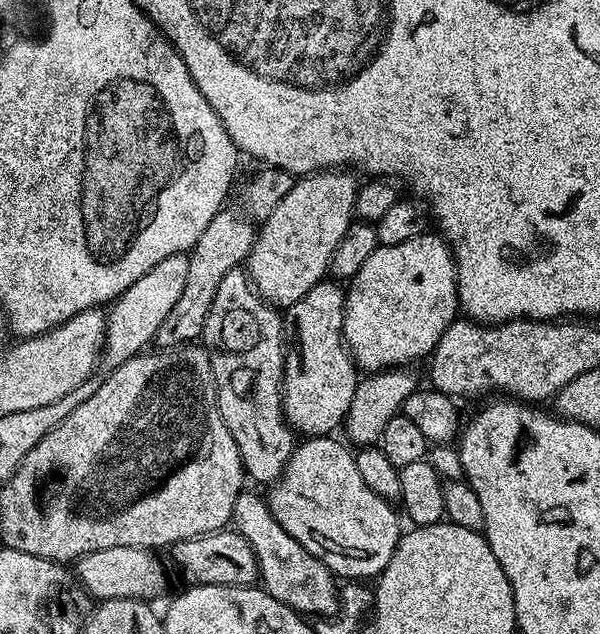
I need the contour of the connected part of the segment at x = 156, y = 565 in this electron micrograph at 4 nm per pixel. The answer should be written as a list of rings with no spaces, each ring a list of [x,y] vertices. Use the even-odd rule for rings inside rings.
[[[108,547],[104,551],[92,551],[76,562],[78,584],[91,598],[98,597],[94,599],[99,602],[117,597],[158,597],[166,589],[166,569],[158,557],[161,556],[157,552],[140,547]]]

